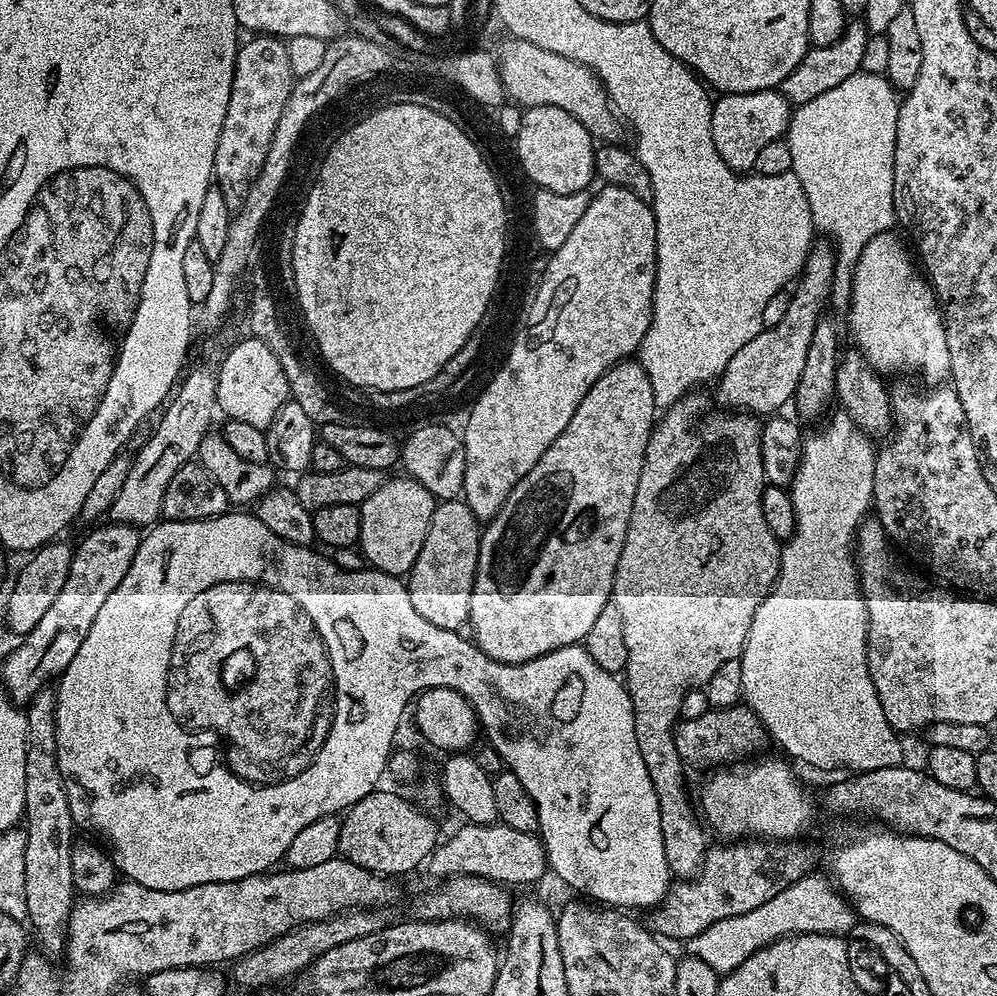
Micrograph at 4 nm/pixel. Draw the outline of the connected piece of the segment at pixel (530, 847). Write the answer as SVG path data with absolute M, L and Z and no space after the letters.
M461 823L461 828L441 843L426 861L433 881L443 882L453 876L481 876L495 884L536 884L549 871L544 844L535 832L510 830L501 824Z

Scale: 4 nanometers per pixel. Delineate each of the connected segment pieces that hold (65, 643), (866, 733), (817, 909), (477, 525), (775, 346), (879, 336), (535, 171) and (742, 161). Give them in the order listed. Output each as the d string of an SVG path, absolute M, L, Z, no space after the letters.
M104 523L96 526L101 528L94 529L80 545L75 545L70 574L66 574L66 586L62 586L62 594L58 594L58 599L50 605L50 610L46 610L38 626L34 626L34 630L30 630L17 643L20 645L5 658L2 687L13 700L32 700L38 690L49 687L63 674L66 666L74 662L78 646L86 642L86 634L90 634L90 626L94 626L94 618L102 602L106 602L106 598L118 590L118 582L126 578L126 570L130 570L130 562L134 562L134 554L138 554L141 529L133 528L131 524Z
M841 410L835 412L821 432L816 432L809 440L807 437L803 441L800 449L800 464L796 468L796 474L792 477L790 485L790 495L796 515L796 529L781 547L780 573L776 579L776 585L773 586L768 597L764 599L762 606L758 606L758 610L754 614L754 622L750 622L750 634L746 638L744 652L739 661L742 666L743 703L752 709L753 714L764 723L765 732L773 741L777 740L789 752L787 755L793 761L801 760L802 763L809 764L812 768L849 768L849 773L855 774L866 770L882 770L890 766L901 766L905 760L904 748L900 745L901 737L892 729L890 722L886 722L886 714L882 711L882 702L878 702L878 690L874 690L874 682L870 678L870 666L866 658L868 611L866 610L864 593L860 591L860 575L856 572L854 555L856 532L873 507L872 491L874 490L876 452L873 441L850 420L845 412Z
M820 875L803 876L798 882L786 886L782 894L774 894L770 902L762 902L758 910L746 910L746 914L722 918L722 922L706 926L702 934L687 941L687 955L698 957L718 974L727 974L742 966L746 958L779 940L781 936L801 936L807 932L827 936L844 936L851 933L852 927L858 922L855 907L844 899L827 875Z
M463 499L437 503L426 542L422 546L422 554L418 554L418 562L414 562L412 571L406 577L414 610L418 610L426 622L434 622L434 626L442 630L454 632L468 624L481 531L481 521L477 520Z
M813 243L804 263L804 270L791 289L782 322L765 328L750 342L746 342L746 346L742 346L742 350L738 350L734 358L730 358L724 372L719 376L715 387L717 386L716 400L724 407L721 409L767 418L779 413L783 409L780 407L793 399L802 370L805 369L810 338L813 337L814 328L820 318L825 315L826 305L829 303L835 258L831 243Z
M892 230L880 233L877 237L871 238L862 250L853 272L852 305L846 323L856 339L855 347L876 372L921 372L928 382L947 381L952 363L950 346L946 346L944 313L936 299L936 293L932 291L925 273L918 267L913 253L904 249L903 242L895 234Z
M534 106L523 109L521 129L516 136L516 154L523 175L528 180L532 179L537 189L545 192L554 194L583 192L596 176L596 148L592 133L586 130L586 126L582 126L582 122L578 122L578 118L574 118L566 110L558 110L558 106Z
M774 88L742 94L724 94L719 99L712 105L710 118L714 146L718 154L722 154L722 162L726 162L726 166L733 168L737 174L751 173L763 147L785 135L793 109L784 93Z

